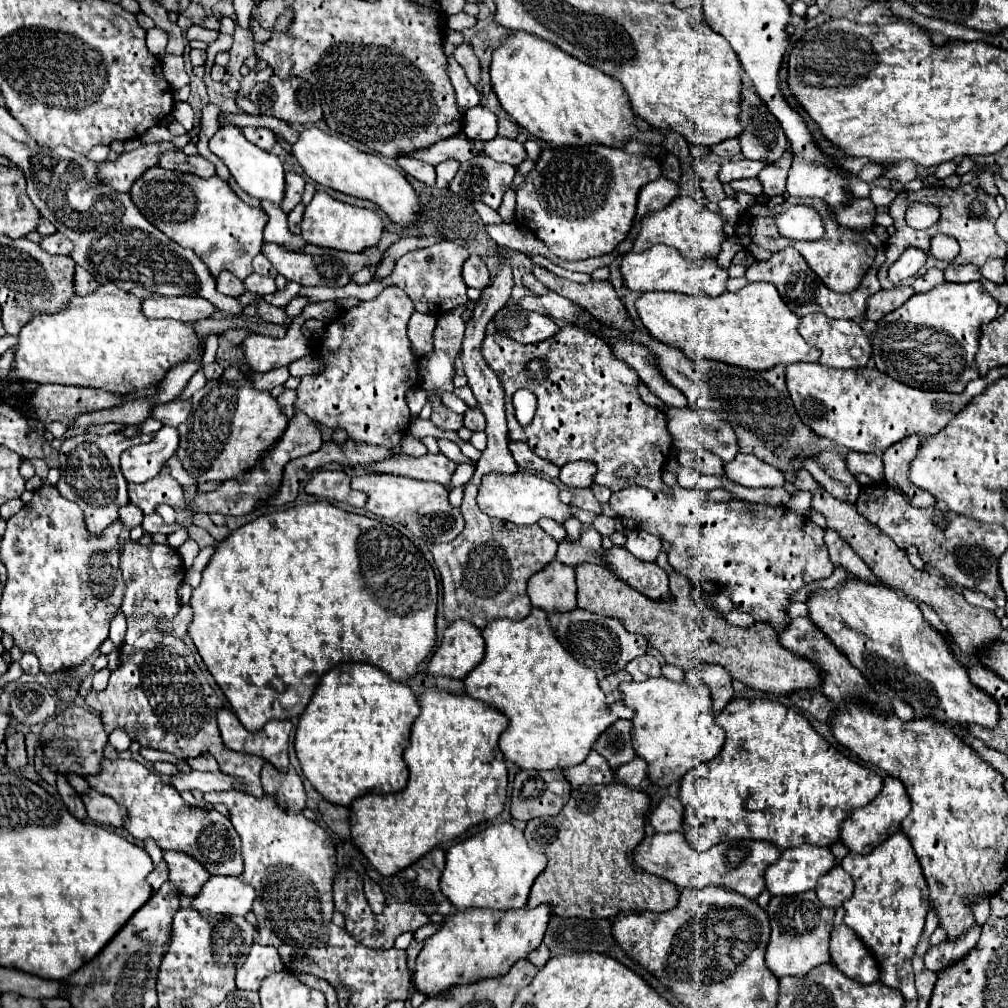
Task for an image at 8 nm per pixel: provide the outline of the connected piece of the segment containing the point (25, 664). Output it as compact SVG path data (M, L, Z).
M27 652L23 654L23 658L19 660L21 668L25 674L39 674L39 658L33 654L33 652Z

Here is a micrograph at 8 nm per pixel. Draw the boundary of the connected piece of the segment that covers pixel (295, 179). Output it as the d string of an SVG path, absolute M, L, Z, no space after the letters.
M295 172L285 174L285 196L281 202L281 210L285 214L289 214L301 202L303 188L305 188L305 180L299 174L295 174Z

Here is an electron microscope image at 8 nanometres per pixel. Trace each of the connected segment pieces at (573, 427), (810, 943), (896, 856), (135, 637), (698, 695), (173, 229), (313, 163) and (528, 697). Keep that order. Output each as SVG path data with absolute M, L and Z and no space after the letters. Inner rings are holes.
M565 326L553 338L529 346L503 334L487 334L481 350L503 384L511 440L529 444L539 458L559 468L567 462L591 460L597 466L595 484L609 486L611 490L643 486L653 492L671 492L671 488L661 482L663 466L671 456L671 436L667 434L665 414L639 398L639 376L635 370L629 370L625 362L619 362L611 350L603 346L601 338L579 326ZM519 388L527 388L537 396L537 414L529 426L517 422L511 404ZM625 462L639 470L637 478L623 480L615 474Z
M813 890L795 894L795 896L771 898L771 902L767 906L767 916L769 916L769 924L771 924L771 938L769 938L767 952L765 952L767 968L777 978L783 978L783 976L803 976L809 970L813 970L815 966L831 962L831 958L829 958L829 928L831 928L833 914L835 914L835 910L823 908ZM789 904L795 908L789 914L789 918L785 918L787 916L785 910ZM783 920L787 920L785 926L783 926Z
M897 832L887 838L883 846L877 846L871 854L847 854L841 860L841 868L855 882L855 892L851 900L843 904L845 924L875 956L879 964L879 980L885 986L899 990L905 1000L917 998L911 958L923 934L925 914L929 912L931 902L921 864L911 848L909 838L905 838L903 832Z
M137 542L125 544L121 552L121 572L125 580L125 598L121 604L121 610L127 618L127 634L119 648L119 668L111 672L109 684L105 690L95 692L91 690L85 698L85 704L93 708L105 726L105 732L113 732L115 728L123 728L131 740L139 740L141 746L151 746L157 750L165 750L177 758L197 758L201 754L213 754L219 762L219 770L223 774L235 776L237 786L235 790L247 792L255 798L263 798L263 788L259 780L261 766L265 764L259 756L245 756L241 752L233 752L225 748L221 742L221 734L217 728L217 708L213 706L215 690L207 682L205 672L199 668L195 656L191 654L189 646L183 640L173 638L171 634L163 634L157 630L159 618L175 618L177 614L177 586L185 578L185 568L181 562L181 556L177 550L173 550L167 544L151 544L143 546Z
M663 676L645 682L621 684L623 704L633 708L633 748L639 758L647 762L647 778L657 786L669 786L701 762L713 760L725 742L725 730L715 724L711 710L711 694L705 686L687 686L685 682L671 682Z
M155 166L153 170L147 170L131 188L131 198L137 204L137 208L143 212L143 216L155 224L163 234L167 234L171 240L181 244L183 248L191 248L211 270L213 276L219 276L221 270L227 270L235 274L237 278L245 280L251 272L251 260L261 252L263 246L263 228L267 224L267 214L261 208L247 206L231 188L227 182L223 182L219 176L211 178L199 178L193 174L183 172L171 172Z
M315 126L305 128L301 132L299 142L293 144L293 156L299 160L305 174L313 178L317 184L377 204L389 216L389 220L397 226L403 226L403 228L415 226L417 214L419 214L419 196L415 194L407 178L399 170L385 164L379 156L359 152L345 140L333 138Z
M533 608L531 614L521 622L493 620L483 628L481 634L485 640L485 658L465 678L465 692L473 700L481 700L509 718L509 726L499 738L499 748L505 758L515 762L523 770L569 768L583 762L599 734L617 720L605 704L605 694L597 684L599 680L595 672L579 664L561 646L543 610Z

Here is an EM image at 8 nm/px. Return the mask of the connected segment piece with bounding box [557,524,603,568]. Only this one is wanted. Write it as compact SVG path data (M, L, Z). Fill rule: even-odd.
M585 524L577 542L571 542L571 544L567 544L567 548L557 550L557 560L567 566L573 566L573 568L583 562L603 564L601 552L603 552L601 534L591 524Z

